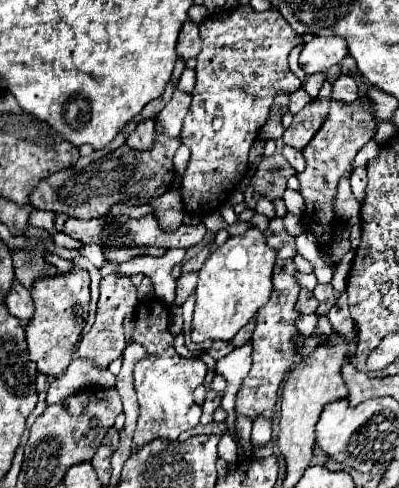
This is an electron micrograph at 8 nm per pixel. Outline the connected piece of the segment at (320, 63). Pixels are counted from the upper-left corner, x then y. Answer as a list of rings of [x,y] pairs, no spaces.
[[[312,37],[302,47],[300,67],[304,73],[326,71],[332,65],[338,65],[346,53],[348,49],[342,37]]]

